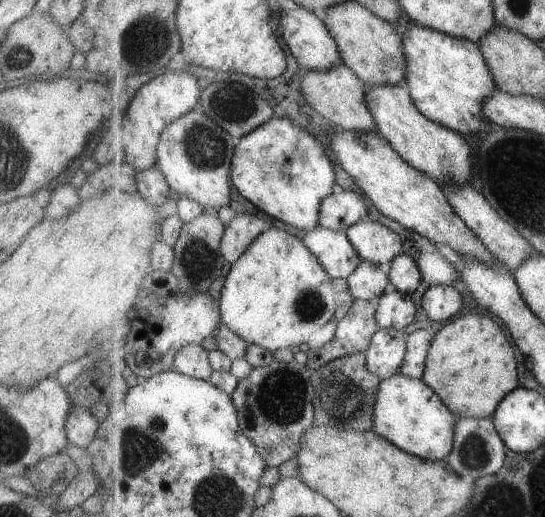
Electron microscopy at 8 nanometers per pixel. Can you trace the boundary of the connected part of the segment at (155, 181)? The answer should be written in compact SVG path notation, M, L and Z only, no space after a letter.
M157 165L138 171L136 175L138 192L154 206L162 206L168 196L174 196L166 175Z

